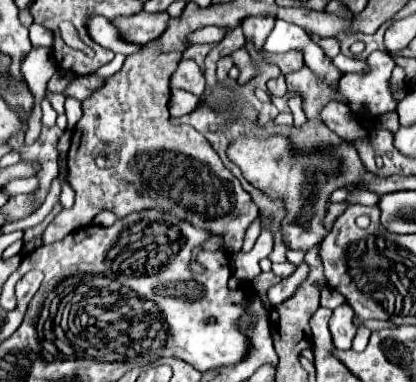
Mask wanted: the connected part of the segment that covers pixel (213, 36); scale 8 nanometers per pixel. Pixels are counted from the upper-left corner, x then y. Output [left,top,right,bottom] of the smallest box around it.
[190,27,224,45]

